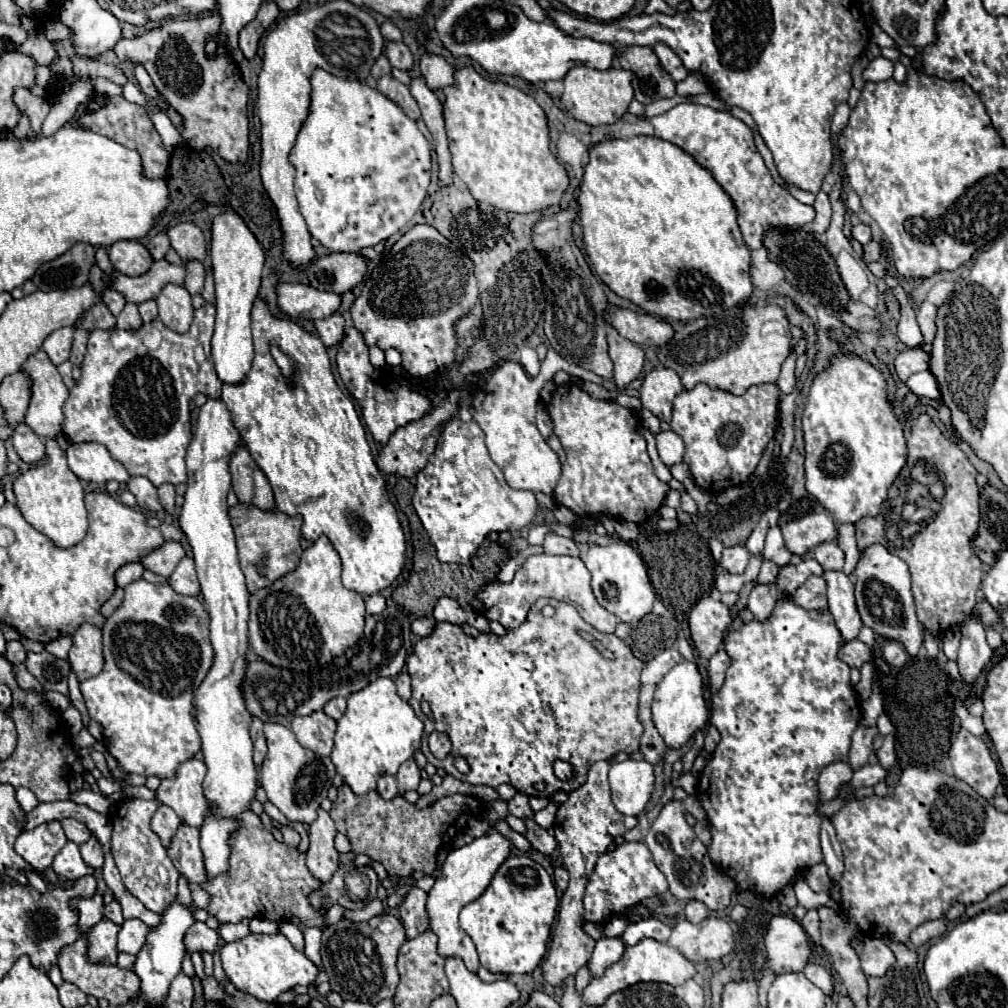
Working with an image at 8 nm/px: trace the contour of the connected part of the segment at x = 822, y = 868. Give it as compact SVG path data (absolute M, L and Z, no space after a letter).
M823 861L817 863L817 865L813 865L811 871L809 871L809 875L807 875L807 885L815 893L819 893L819 885L825 885L825 889L829 889L829 883L831 883L831 879L827 875L827 865Z

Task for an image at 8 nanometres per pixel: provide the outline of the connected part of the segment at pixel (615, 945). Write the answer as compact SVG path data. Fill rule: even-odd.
M603 937L597 941L595 951L589 959L589 969L591 975L601 975L609 965L613 965L615 961L621 959L625 951L625 943L621 937Z

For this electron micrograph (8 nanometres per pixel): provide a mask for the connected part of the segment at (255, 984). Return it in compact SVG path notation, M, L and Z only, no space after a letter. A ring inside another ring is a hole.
M255 935L233 943L225 943L219 951L221 965L227 975L227 979L243 993L249 993L251 997L259 1001L277 1001L277 997L297 985L311 985L317 977L317 965L313 965L303 951L297 951L285 935Z

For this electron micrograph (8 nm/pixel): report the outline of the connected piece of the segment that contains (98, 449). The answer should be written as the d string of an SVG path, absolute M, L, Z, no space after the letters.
M89 441L89 443L71 443L67 449L67 461L69 469L85 481L93 483L107 483L111 479L119 483L129 481L127 469L111 457L109 449L101 443Z

